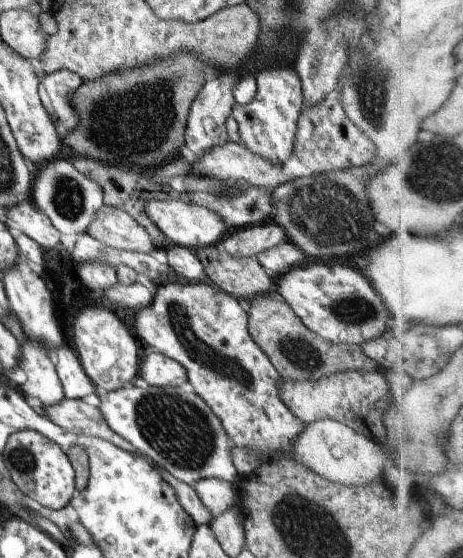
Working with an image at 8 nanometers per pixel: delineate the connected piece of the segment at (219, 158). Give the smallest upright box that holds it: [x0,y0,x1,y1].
[189,142,295,188]

